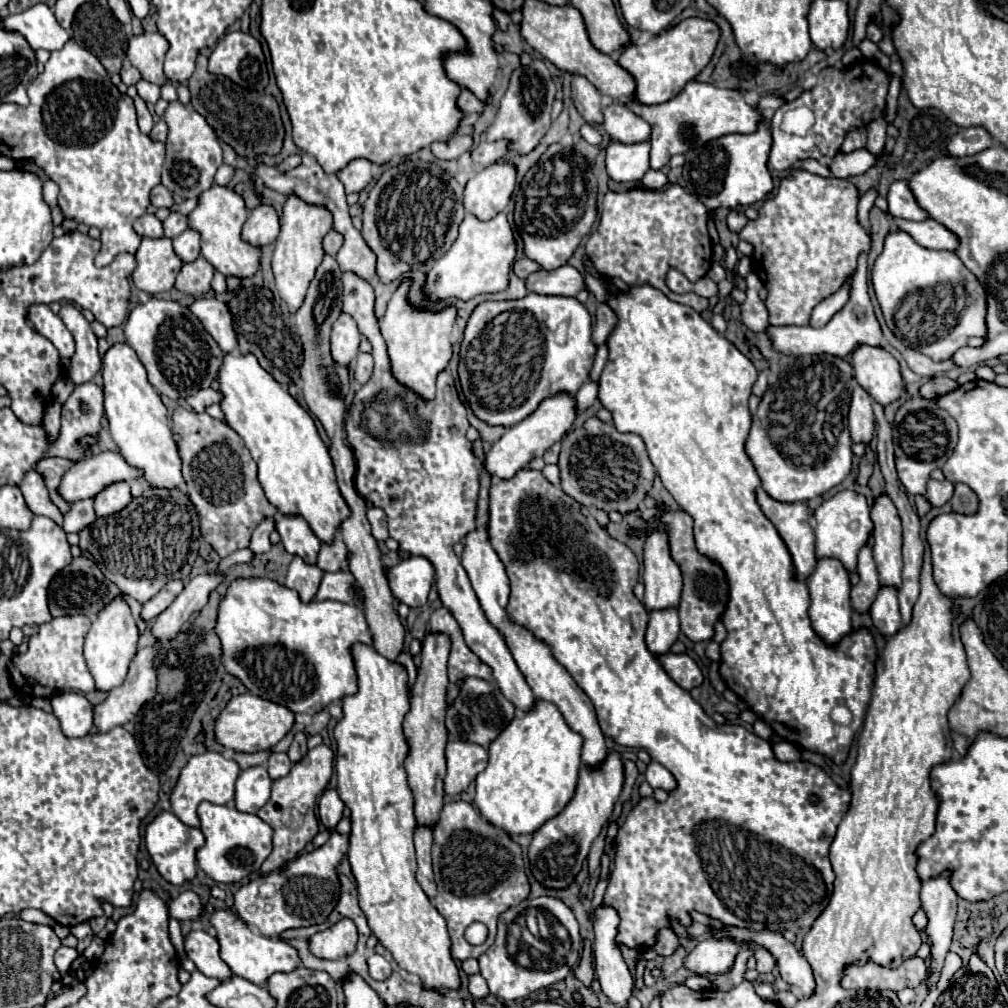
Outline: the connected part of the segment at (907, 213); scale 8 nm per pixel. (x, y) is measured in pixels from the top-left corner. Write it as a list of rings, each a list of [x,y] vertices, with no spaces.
[[[897,180],[891,184],[887,202],[889,202],[889,214],[895,218],[913,220],[913,222],[921,222],[929,218],[929,214],[925,214],[925,210],[921,210],[917,200],[913,198],[913,192],[909,190],[907,180]]]

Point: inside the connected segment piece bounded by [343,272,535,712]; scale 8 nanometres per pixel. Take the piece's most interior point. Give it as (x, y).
(427, 482)

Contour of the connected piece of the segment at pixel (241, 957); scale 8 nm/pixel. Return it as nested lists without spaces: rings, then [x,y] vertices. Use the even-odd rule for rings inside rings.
[[[229,910],[213,912],[211,924],[217,930],[217,940],[221,944],[221,958],[227,962],[227,966],[233,970],[233,974],[237,974],[253,984],[265,986],[265,982],[269,980],[269,974],[293,972],[301,962],[299,952],[289,942],[279,940],[279,938],[265,938],[259,932],[249,930],[249,926],[243,920],[233,918],[229,914]]]

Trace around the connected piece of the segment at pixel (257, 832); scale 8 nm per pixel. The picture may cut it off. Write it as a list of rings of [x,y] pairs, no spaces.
[[[201,802],[199,820],[201,820],[201,832],[205,836],[205,846],[197,850],[197,864],[215,882],[231,884],[259,872],[265,858],[271,854],[273,830],[255,814],[239,812],[233,806]]]

